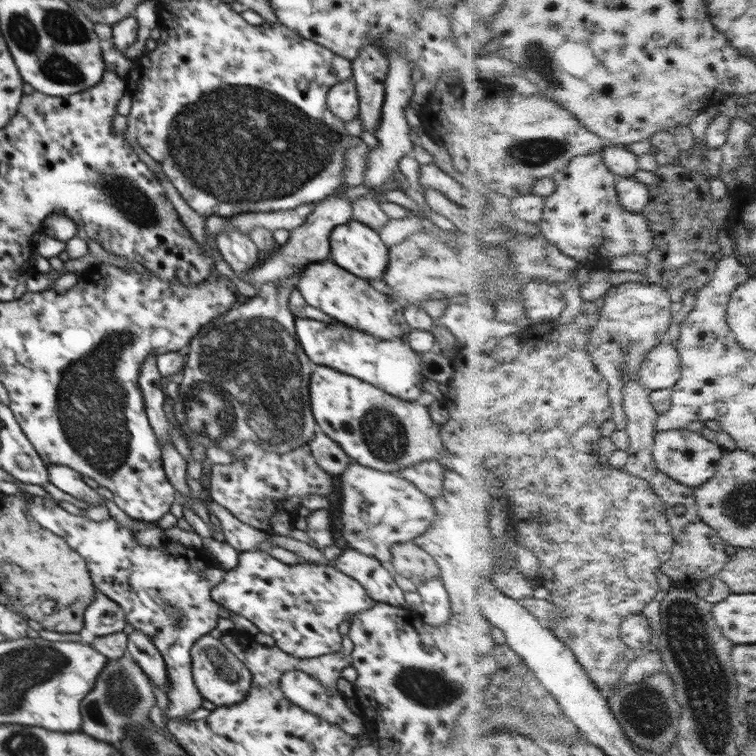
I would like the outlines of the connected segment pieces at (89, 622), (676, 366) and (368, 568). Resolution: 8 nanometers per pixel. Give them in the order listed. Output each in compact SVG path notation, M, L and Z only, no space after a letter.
M94 586L94 601L84 611L84 626L96 637L120 632L127 620L123 608Z
M663 342L643 361L640 381L651 391L675 388L683 377L683 356L674 342Z
M349 548L343 550L332 562L332 566L357 580L375 602L384 602L392 606L406 604L405 593L396 585L388 568L378 560Z

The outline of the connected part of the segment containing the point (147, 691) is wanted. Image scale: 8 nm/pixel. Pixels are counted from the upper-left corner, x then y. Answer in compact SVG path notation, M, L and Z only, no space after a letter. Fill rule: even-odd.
M122 655L118 660L109 660L102 673L98 675L94 688L86 695L80 705L82 712L82 732L98 738L102 742L120 742L128 728L134 726L153 727L148 717L150 708L156 704L151 679L142 668L132 660Z

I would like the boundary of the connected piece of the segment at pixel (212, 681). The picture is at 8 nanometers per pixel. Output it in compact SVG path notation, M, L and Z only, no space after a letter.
M207 634L191 648L193 681L201 697L218 706L232 706L242 702L251 689L251 673L239 658L216 639Z

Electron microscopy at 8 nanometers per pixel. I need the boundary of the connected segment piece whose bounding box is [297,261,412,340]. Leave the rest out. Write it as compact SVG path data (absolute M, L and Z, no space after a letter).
M312 262L309 263L300 274L297 289L304 297L304 300L310 306L322 310L324 314L328 314L335 318L346 327L352 327L358 331L370 334L382 340L392 340L393 338L406 338L412 331L403 315L403 305L400 302L394 302L389 295L380 293L370 285L368 280L364 280L358 276L354 276L351 272L344 270L334 262Z

